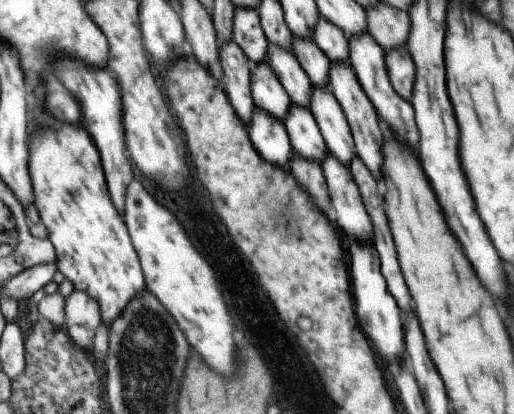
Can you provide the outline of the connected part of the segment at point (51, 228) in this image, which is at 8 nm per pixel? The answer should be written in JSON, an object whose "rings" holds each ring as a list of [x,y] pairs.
{"rings":[[[37,86],[35,96],[35,126],[33,126],[33,160],[30,160],[33,172],[33,188],[37,192],[35,205],[40,219],[48,231],[48,239],[55,246],[58,270],[70,281],[77,291],[87,292],[100,305],[102,320],[107,328],[111,328],[124,315],[125,308],[135,300],[137,292],[145,292],[147,282],[141,268],[140,254],[133,248],[129,230],[125,226],[123,216],[117,212],[109,188],[107,178],[101,164],[101,154],[87,130],[75,124],[61,124],[61,120],[49,116],[45,112],[45,88]]]}

